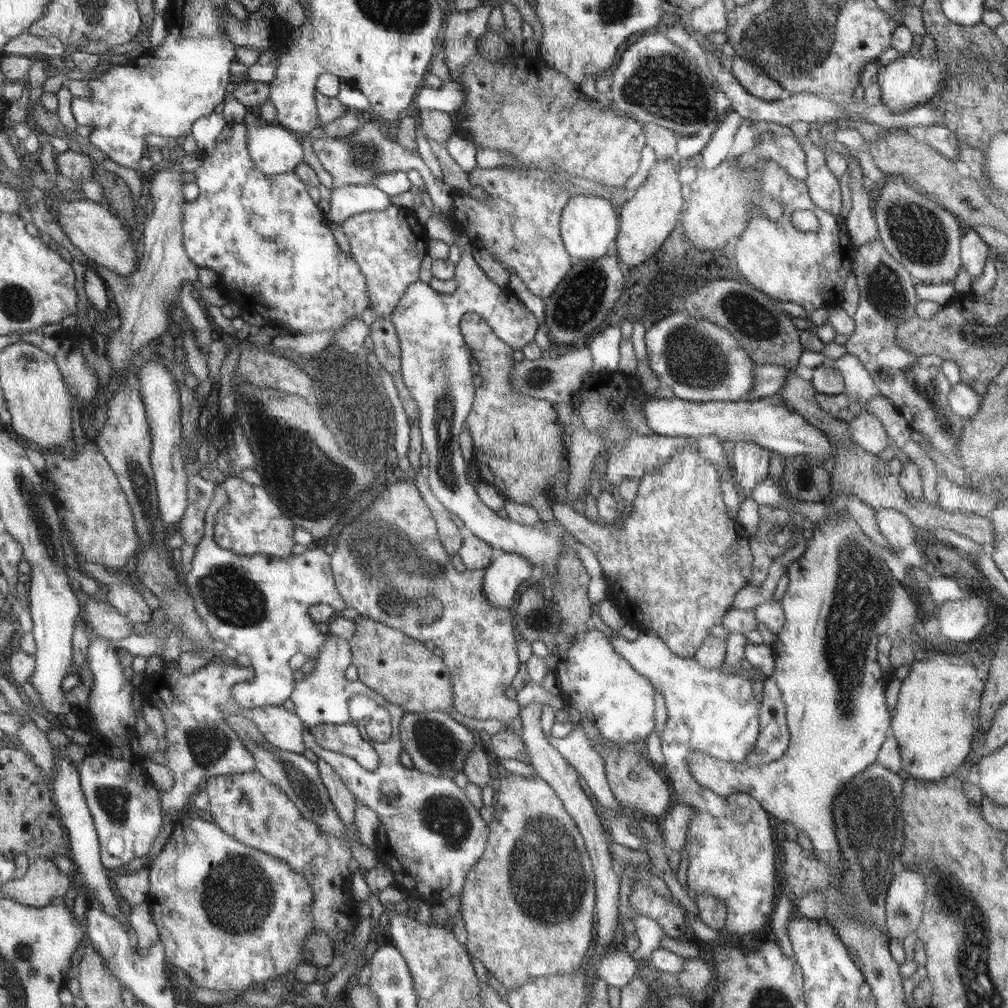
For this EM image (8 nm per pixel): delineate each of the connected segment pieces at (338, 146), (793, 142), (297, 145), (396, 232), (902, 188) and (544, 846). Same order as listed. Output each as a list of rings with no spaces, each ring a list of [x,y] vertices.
[[[364,121],[361,128],[351,136],[345,136],[344,138],[322,136],[321,138],[313,139],[312,150],[316,158],[318,158],[318,162],[326,169],[326,172],[329,172],[337,183],[344,185],[361,185],[364,183],[374,185],[373,178],[377,174],[388,171],[408,172],[410,169],[419,171],[421,177],[424,179],[432,178],[431,171],[426,168],[426,164],[422,162],[422,158],[418,153],[413,153],[403,146],[400,146],[396,140],[392,139],[392,135],[390,136],[388,134],[388,130],[380,129],[380,127],[376,126],[372,121]]]
[[[763,132],[755,147],[744,153],[742,158],[746,158],[748,162],[771,160],[782,166],[790,176],[800,179],[802,182],[805,182],[807,177],[805,152],[801,149],[799,140],[793,136]]]
[[[243,125],[249,138],[249,156],[264,174],[293,172],[293,168],[304,162],[304,150],[298,134],[280,125]]]
[[[398,205],[355,214],[348,217],[341,226],[350,245],[350,254],[366,277],[371,311],[376,318],[388,317],[397,308],[405,290],[419,279],[418,272],[422,258],[427,256],[426,241],[429,239],[424,226],[418,224],[408,208],[400,208]]]
[[[889,176],[886,177],[885,182],[878,186],[879,189],[875,191],[874,195],[874,205],[873,212],[877,222],[877,229],[879,232],[879,238],[883,242],[883,245],[887,248],[887,251],[903,266],[906,270],[915,278],[916,283],[922,284],[940,284],[948,281],[953,281],[958,274],[958,270],[962,268],[963,262],[960,254],[961,238],[964,234],[962,232],[962,226],[958,221],[957,215],[952,214],[949,210],[943,208],[940,204],[934,203],[928,195],[920,194],[917,190],[914,190],[908,182],[906,182],[902,177],[899,176]]]
[[[507,773],[505,776],[500,775],[495,782],[500,787],[493,795],[493,819],[490,822],[489,848],[485,849],[482,862],[478,861],[473,869],[466,874],[465,890],[459,894],[459,911],[464,919],[466,934],[468,935],[465,948],[469,952],[468,955],[482,962],[488,972],[506,989],[522,986],[525,982],[542,976],[574,974],[582,966],[584,956],[590,950],[592,928],[594,928],[594,871],[592,871],[590,855],[586,850],[583,836],[572,816],[566,812],[562,801],[556,796],[554,789],[538,775],[534,778],[526,778],[514,773]]]

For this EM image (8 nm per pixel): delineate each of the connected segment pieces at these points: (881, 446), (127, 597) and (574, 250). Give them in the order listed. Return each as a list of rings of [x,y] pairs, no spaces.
[[[863,410],[852,421],[846,423],[846,432],[852,436],[852,440],[858,443],[868,453],[876,456],[888,446],[888,435],[883,424],[872,413]]]
[[[118,583],[108,584],[108,602],[118,609],[128,620],[133,623],[150,623],[152,611],[144,597],[131,585]]]
[[[584,194],[570,197],[561,216],[561,237],[566,248],[578,260],[599,259],[606,254],[608,246],[617,240],[618,228],[621,228],[620,216],[608,200],[602,200]]]

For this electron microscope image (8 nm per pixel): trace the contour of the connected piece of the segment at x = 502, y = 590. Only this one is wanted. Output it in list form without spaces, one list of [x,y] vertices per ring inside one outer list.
[[[496,551],[493,560],[485,568],[485,578],[483,582],[483,594],[487,602],[499,606],[500,608],[510,607],[514,602],[514,596],[518,592],[518,586],[532,574],[533,566],[530,561],[518,554]]]

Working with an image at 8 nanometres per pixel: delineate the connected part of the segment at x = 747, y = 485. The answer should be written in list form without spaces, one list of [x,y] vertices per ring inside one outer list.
[[[738,442],[732,452],[731,474],[741,495],[750,496],[753,488],[769,477],[772,452],[752,442]]]

